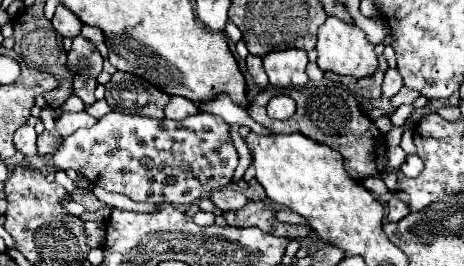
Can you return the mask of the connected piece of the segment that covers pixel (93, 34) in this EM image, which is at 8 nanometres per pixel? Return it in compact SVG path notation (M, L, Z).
M83 26L83 30L81 30L81 36L87 36L87 40L89 42L93 42L95 46L97 46L97 50L101 52L101 56L103 58L107 58L107 46L105 46L105 36L97 30L97 28L93 28L93 26Z

